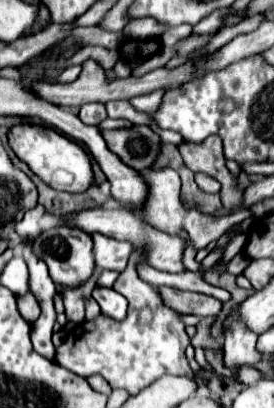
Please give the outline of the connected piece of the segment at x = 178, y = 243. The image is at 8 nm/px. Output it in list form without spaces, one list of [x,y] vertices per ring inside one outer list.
[[[101,207],[99,209],[83,209],[79,213],[67,215],[59,225],[77,227],[77,229],[89,233],[89,235],[101,233],[101,235],[107,235],[107,237],[117,239],[117,241],[129,241],[129,243],[133,243],[133,249],[143,247],[143,249],[147,249],[149,265],[153,265],[159,271],[167,271],[167,273],[187,271],[187,267],[183,265],[185,241],[177,235],[165,235],[163,231],[157,231],[155,227],[151,227],[149,223],[139,219],[139,215],[135,215],[133,211],[127,211],[127,207],[121,207],[121,209],[101,209]]]

